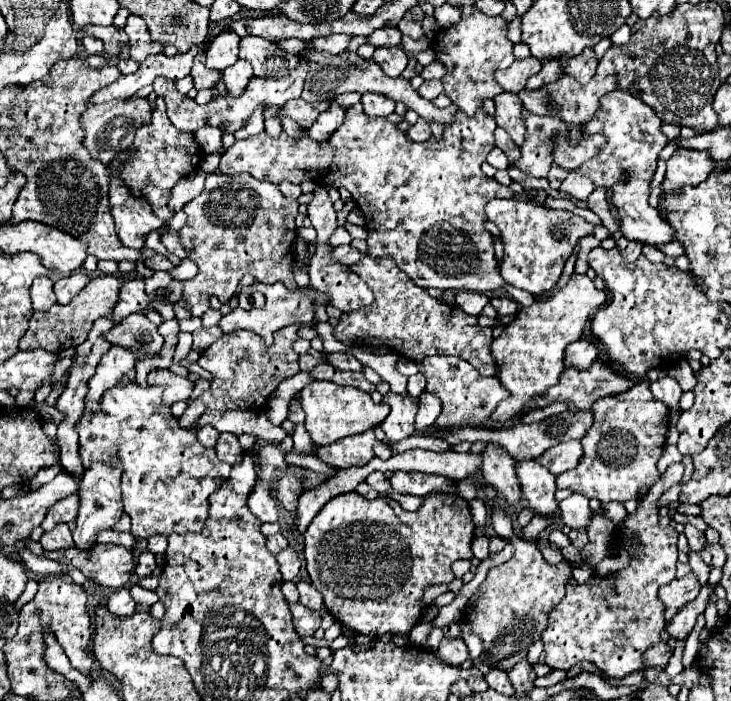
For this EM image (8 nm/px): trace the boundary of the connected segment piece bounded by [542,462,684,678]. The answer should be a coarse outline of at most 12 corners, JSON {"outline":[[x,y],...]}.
{"outline":[[670,464],[616,528],[630,564],[568,584],[542,634],[546,664],[642,670],[666,626],[678,532],[658,498]]}

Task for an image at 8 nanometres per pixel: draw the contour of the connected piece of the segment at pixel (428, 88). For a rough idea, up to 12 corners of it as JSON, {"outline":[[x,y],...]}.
{"outline":[[440,80],[424,82],[418,94],[426,100],[434,100],[442,94]]}

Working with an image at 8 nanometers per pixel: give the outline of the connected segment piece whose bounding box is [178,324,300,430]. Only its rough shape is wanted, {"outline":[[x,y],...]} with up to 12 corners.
{"outline":[[226,334],[200,354],[210,390],[178,418],[196,428],[204,412],[256,410],[300,372],[292,342],[274,334]]}

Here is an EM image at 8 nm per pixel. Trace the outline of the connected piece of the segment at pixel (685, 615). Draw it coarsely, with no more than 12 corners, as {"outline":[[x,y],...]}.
{"outline":[[702,586],[668,624],[670,636],[686,638],[706,610],[715,586]]}

